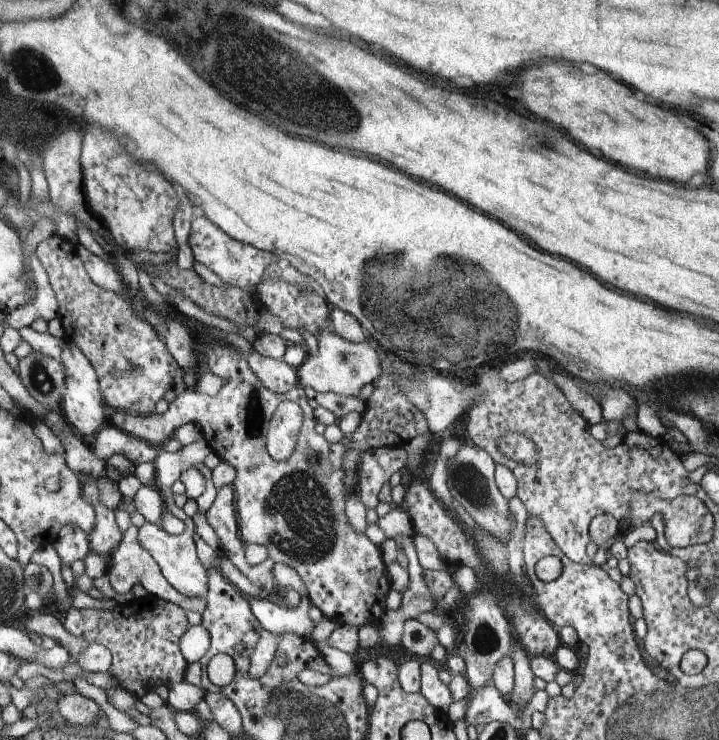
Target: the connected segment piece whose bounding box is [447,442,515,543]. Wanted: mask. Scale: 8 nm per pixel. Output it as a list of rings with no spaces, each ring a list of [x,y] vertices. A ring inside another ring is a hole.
[[[473,442],[460,448],[455,457],[449,460],[449,492],[461,506],[465,507],[467,514],[473,517],[476,524],[491,536],[498,538],[502,543],[511,538],[511,530],[515,528],[515,521],[511,518],[508,498],[501,492],[495,482],[496,462],[493,457]]]

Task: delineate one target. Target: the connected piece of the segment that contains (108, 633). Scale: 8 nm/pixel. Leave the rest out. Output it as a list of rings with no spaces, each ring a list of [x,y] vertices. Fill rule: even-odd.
[[[154,594],[144,597],[136,597],[130,603],[118,604],[112,609],[77,609],[72,606],[64,620],[65,628],[75,638],[85,639],[85,642],[102,644],[111,650],[113,664],[108,670],[116,684],[123,688],[129,688],[133,682],[140,683],[146,691],[155,686],[157,680],[168,687],[171,683],[180,683],[187,674],[188,661],[183,658],[183,652],[179,648],[179,638],[189,630],[190,620],[188,612],[172,602],[167,602]]]

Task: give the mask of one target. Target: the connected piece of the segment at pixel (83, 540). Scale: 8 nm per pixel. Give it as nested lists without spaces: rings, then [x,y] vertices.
[[[68,524],[60,530],[53,547],[62,563],[71,568],[70,564],[83,560],[92,551],[90,537],[80,526]]]

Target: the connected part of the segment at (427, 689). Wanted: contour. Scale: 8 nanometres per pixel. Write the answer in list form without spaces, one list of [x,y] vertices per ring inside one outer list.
[[[422,659],[422,690],[425,698],[433,703],[437,709],[448,713],[449,707],[454,703],[454,698],[449,686],[441,682],[439,670],[433,666],[433,662]]]

